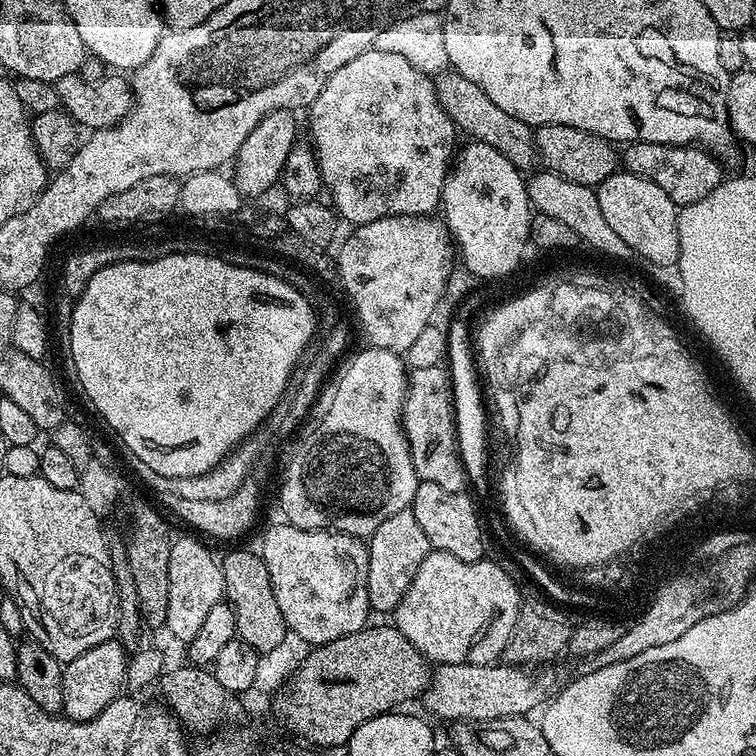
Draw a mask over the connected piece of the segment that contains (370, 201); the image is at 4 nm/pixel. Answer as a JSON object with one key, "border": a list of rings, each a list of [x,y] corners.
{"border":[[[373,46],[362,54],[358,54],[358,58],[346,62],[346,66],[334,70],[334,74],[330,74],[326,86],[322,86],[322,94],[318,94],[318,98],[314,98],[314,102],[310,106],[311,112],[312,117],[308,120],[309,126],[312,127],[310,143],[320,167],[320,178],[323,187],[326,192],[332,195],[333,201],[331,200],[331,203],[334,205],[341,221],[349,220],[349,225],[359,226],[387,216],[426,216],[435,213],[435,208],[437,211],[441,207],[440,195],[442,194],[444,179],[448,176],[449,167],[453,163],[454,153],[458,148],[458,143],[456,144],[458,129],[453,120],[446,114],[442,102],[438,102],[436,85],[429,73],[410,66],[410,62],[406,58],[402,58],[402,54],[386,54],[386,50],[378,50]]]}

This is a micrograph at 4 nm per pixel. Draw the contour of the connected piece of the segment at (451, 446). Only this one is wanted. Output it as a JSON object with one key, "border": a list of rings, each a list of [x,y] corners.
{"border":[[[426,366],[423,370],[411,369],[400,422],[404,426],[404,436],[408,440],[414,470],[420,475],[420,479],[435,482],[446,490],[465,491],[470,481],[460,457],[460,445],[456,443],[455,396],[447,367]]]}

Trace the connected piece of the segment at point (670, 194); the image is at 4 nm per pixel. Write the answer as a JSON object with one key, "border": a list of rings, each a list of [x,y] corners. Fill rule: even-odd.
{"border":[[[632,142],[625,148],[628,149],[622,152],[623,171],[638,178],[646,178],[654,182],[654,186],[662,186],[662,190],[666,190],[666,198],[673,200],[677,206],[693,204],[706,198],[721,182],[721,161],[699,146]]]}

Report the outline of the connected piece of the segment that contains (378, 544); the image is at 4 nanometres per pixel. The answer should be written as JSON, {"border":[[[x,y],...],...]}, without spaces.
{"border":[[[411,508],[394,514],[394,518],[386,518],[374,534],[367,537],[368,546],[368,607],[373,613],[395,613],[402,602],[410,582],[414,582],[414,574],[418,574],[418,566],[422,566],[422,558],[426,558],[430,545],[422,526],[414,518]]]}

